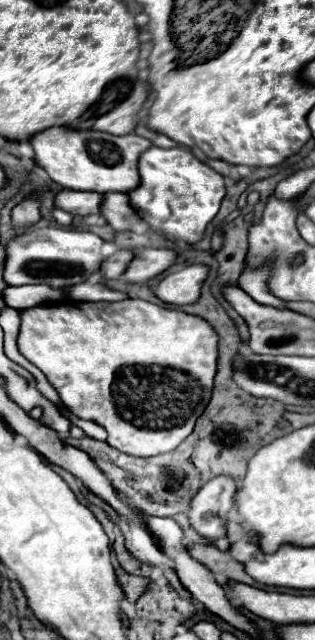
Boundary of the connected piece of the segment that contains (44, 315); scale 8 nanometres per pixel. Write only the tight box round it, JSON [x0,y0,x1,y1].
[20,298,218,456]

